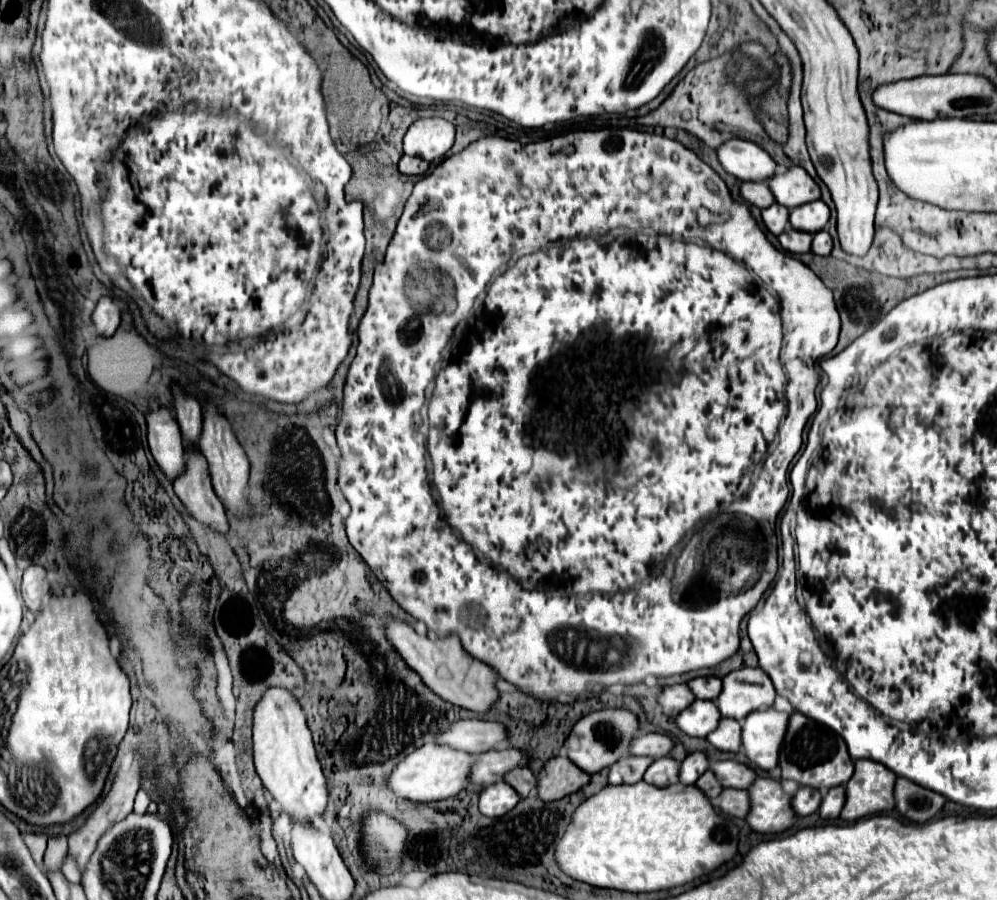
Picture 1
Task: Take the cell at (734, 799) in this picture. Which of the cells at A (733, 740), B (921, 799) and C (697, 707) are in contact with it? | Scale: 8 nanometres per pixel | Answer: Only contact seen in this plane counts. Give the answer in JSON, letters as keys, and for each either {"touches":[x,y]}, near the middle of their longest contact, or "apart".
{"A":"apart","B":"apart","C":"apart"}

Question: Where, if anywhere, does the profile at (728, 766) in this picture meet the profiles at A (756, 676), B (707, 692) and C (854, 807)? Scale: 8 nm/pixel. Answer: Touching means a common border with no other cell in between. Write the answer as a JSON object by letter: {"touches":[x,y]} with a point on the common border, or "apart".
{"A":"apart","B":"apart","C":"apart"}

